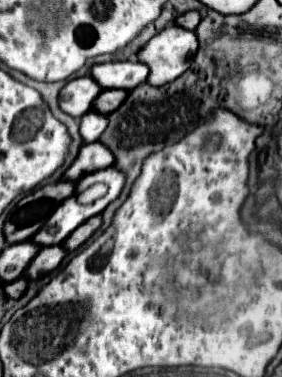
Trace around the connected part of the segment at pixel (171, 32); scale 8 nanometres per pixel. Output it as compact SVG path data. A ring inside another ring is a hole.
M170 25L154 35L138 59L150 65L150 85L164 85L190 69L198 51L198 35L178 25Z

